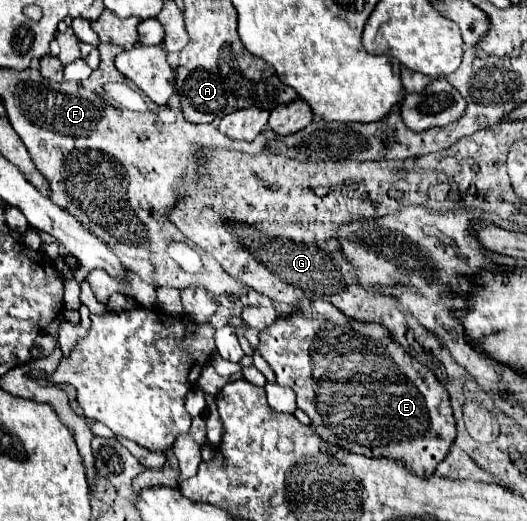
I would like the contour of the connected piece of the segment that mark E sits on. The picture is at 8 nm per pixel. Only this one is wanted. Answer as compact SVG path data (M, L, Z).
M301 300L299 308L289 314L289 316L279 316L271 326L263 328L259 332L259 346L257 346L259 354L269 362L269 366L275 370L277 374L277 382L281 386L289 386L295 390L297 394L297 406L301 410L305 410L311 418L311 426L315 428L315 432L325 440L325 442L333 442L335 446L347 446L345 450L349 452L363 452L367 456L389 456L389 458L399 458L403 460L417 476L431 476L437 468L437 464L447 456L453 440L455 440L455 418L453 418L453 410L451 410L451 402L449 402L449 392L445 388L441 388L441 382L437 380L437 376L431 372L429 366L421 364L417 358L413 358L411 354L407 354L403 350L403 346L399 342L393 342L393 334L389 334L389 330L385 330L385 326L381 326L379 322L357 322L353 318L345 318L345 314L335 308L333 304L325 302L325 300Z

